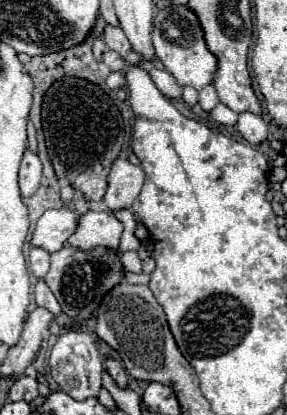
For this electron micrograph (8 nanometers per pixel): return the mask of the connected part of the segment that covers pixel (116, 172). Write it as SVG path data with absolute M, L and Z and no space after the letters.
M116 159L108 175L108 191L104 195L106 207L130 207L140 195L144 177L142 167L132 165L128 159Z

